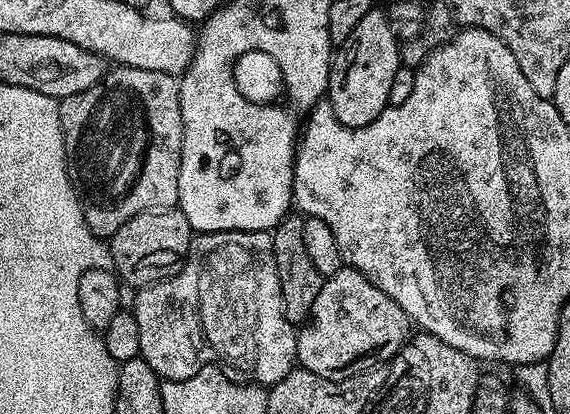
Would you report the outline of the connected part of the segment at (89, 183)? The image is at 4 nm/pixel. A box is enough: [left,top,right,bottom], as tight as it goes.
[59,65,183,239]

